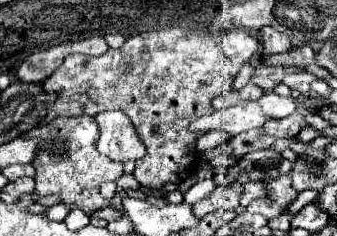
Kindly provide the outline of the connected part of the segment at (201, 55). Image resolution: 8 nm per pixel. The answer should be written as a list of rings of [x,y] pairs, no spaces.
[[[166,28],[150,34],[134,34],[124,42],[122,48],[108,50],[104,56],[98,58],[70,54],[64,58],[62,66],[42,82],[46,92],[58,94],[46,122],[54,120],[56,116],[96,116],[102,110],[122,110],[132,120],[138,130],[138,138],[146,146],[145,156],[136,162],[134,178],[150,190],[160,190],[166,182],[180,184],[194,174],[194,162],[198,162],[200,158],[196,150],[196,140],[200,138],[200,132],[192,132],[188,124],[204,114],[212,114],[212,98],[228,94],[232,90],[234,76],[238,74],[242,64],[246,64],[258,50],[260,42],[246,30],[210,32],[190,28]]]

